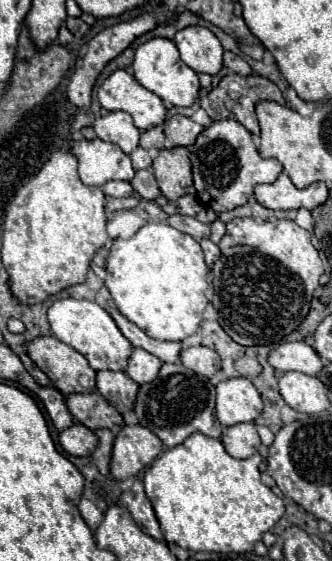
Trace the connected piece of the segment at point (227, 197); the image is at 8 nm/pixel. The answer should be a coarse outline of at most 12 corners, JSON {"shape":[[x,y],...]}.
{"shape":[[236,120],[212,122],[190,162],[198,198],[216,214],[272,184],[258,154]]}

